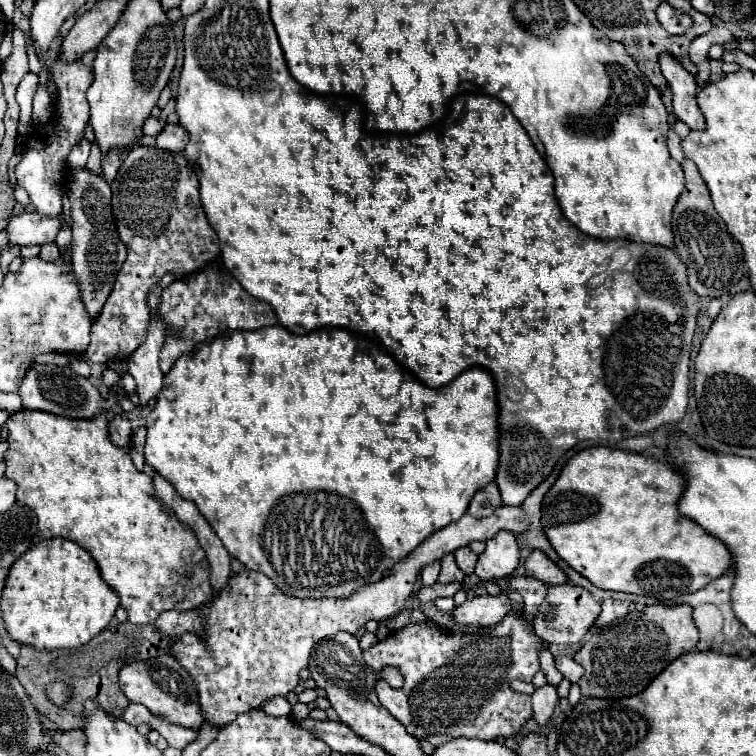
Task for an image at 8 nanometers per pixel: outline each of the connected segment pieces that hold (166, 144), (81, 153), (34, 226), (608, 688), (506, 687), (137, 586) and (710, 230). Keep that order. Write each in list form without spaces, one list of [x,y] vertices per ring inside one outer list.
[[[166,124],[162,134],[156,136],[156,146],[168,152],[182,152],[188,144],[188,132],[180,124]]]
[[[80,140],[80,144],[76,144],[68,156],[68,164],[70,168],[84,168],[86,160],[90,156],[90,142],[88,140]]]
[[[24,212],[20,216],[10,218],[8,224],[8,236],[10,242],[18,246],[30,246],[30,244],[46,244],[54,242],[56,234],[62,230],[64,218],[62,216],[38,216],[38,212]]]
[[[688,604],[680,606],[646,606],[644,610],[630,612],[624,618],[612,622],[610,626],[602,628],[596,632],[584,646],[574,654],[574,660],[584,666],[584,676],[580,680],[580,690],[582,696],[588,698],[626,698],[626,696],[636,696],[640,694],[672,660],[678,656],[690,652],[696,648],[698,642],[698,628],[692,622],[692,608]]]
[[[510,610],[500,624],[492,628],[472,628],[472,630],[454,630],[444,632],[434,620],[408,624],[402,630],[390,634],[390,638],[378,642],[376,646],[364,652],[364,660],[376,672],[384,666],[398,666],[404,678],[404,686],[400,690],[390,688],[386,680],[376,682],[376,694],[380,704],[398,720],[402,722],[412,736],[420,740],[428,740],[434,746],[446,744],[454,738],[480,738],[480,740],[498,740],[498,738],[512,738],[520,734],[522,726],[532,716],[532,700],[528,694],[514,692],[510,682],[524,680],[530,682],[532,676],[540,670],[538,654],[548,644],[542,644],[540,638],[534,634],[532,624],[524,618],[524,610]]]
[[[20,410],[16,414],[10,416],[10,420],[6,422],[8,430],[10,430],[10,436],[8,436],[8,452],[6,452],[6,476],[10,480],[14,480],[18,484],[18,494],[16,494],[16,500],[24,506],[30,506],[36,516],[38,516],[38,530],[42,534],[40,540],[48,540],[48,538],[56,538],[56,536],[62,536],[62,538],[68,538],[76,544],[80,544],[84,550],[90,552],[90,556],[96,560],[98,568],[100,568],[100,574],[104,578],[104,582],[110,584],[110,588],[118,594],[120,598],[120,606],[126,610],[128,614],[128,620],[132,624],[150,624],[150,622],[156,622],[156,618],[166,612],[166,610],[192,610],[200,604],[204,604],[210,596],[212,596],[212,590],[210,590],[210,582],[208,582],[208,574],[210,574],[210,566],[206,562],[206,554],[204,550],[200,548],[198,540],[196,540],[196,534],[186,526],[182,524],[180,520],[176,522],[176,518],[170,517],[170,512],[162,505],[162,501],[157,497],[154,492],[154,484],[152,484],[152,478],[146,476],[144,472],[136,470],[136,466],[132,464],[130,456],[126,450],[110,444],[110,438],[108,438],[108,422],[106,422],[106,412],[104,414],[98,414],[94,420],[70,420],[70,418],[62,418],[62,416],[54,416],[54,414],[48,414],[48,412],[36,412],[36,410]]]
[[[684,158],[682,162],[684,176],[686,176],[686,188],[680,194],[674,210],[672,210],[672,234],[674,234],[674,246],[680,258],[684,260],[688,268],[688,280],[690,288],[702,296],[702,298],[722,298],[730,296],[736,290],[736,284],[744,276],[744,256],[742,246],[736,242],[726,228],[726,222],[714,212],[710,192],[698,174],[698,168],[692,160]]]

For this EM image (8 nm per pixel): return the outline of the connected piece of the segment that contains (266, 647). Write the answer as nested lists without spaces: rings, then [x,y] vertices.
[[[502,504],[502,508],[496,508],[496,512],[486,518],[474,518],[474,516],[464,514],[456,524],[448,524],[448,528],[442,528],[440,532],[432,534],[410,556],[400,560],[400,564],[396,564],[392,568],[390,576],[384,576],[376,584],[366,584],[364,588],[356,590],[354,594],[350,594],[346,598],[300,600],[300,598],[282,594],[272,584],[272,580],[268,576],[264,576],[262,572],[242,570],[230,578],[230,584],[224,588],[224,592],[218,596],[218,600],[214,600],[208,608],[202,608],[206,622],[208,622],[206,638],[198,638],[196,634],[182,634],[174,642],[172,654],[198,682],[198,696],[200,696],[204,720],[208,724],[230,724],[236,720],[236,716],[250,712],[252,708],[260,708],[264,700],[268,700],[272,696],[286,696],[288,692],[292,692],[300,682],[300,676],[298,676],[300,670],[308,666],[312,646],[316,642],[320,642],[322,638],[328,638],[340,630],[356,634],[360,628],[364,628],[364,624],[368,620],[380,622],[392,614],[398,614],[402,610],[404,602],[408,600],[408,596],[412,594],[416,576],[424,568],[424,564],[440,560],[442,556],[446,556],[462,546],[468,546],[474,540],[486,542],[486,540],[490,540],[490,536],[496,536],[496,532],[506,530],[506,532],[512,532],[518,536],[518,534],[524,534],[528,528],[530,528],[530,518],[522,510],[522,506],[504,506]]]

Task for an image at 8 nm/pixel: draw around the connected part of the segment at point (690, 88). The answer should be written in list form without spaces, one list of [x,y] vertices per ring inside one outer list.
[[[670,54],[660,56],[660,66],[662,74],[668,80],[668,86],[672,90],[672,102],[674,102],[674,114],[680,118],[684,124],[688,124],[690,130],[704,130],[706,120],[696,104],[696,92],[698,84],[692,74],[688,74],[682,64],[672,58]]]

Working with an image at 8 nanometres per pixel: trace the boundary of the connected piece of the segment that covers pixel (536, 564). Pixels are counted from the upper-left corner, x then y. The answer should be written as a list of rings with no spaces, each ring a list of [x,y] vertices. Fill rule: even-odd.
[[[534,550],[528,558],[526,558],[526,574],[532,578],[542,580],[544,584],[556,586],[556,584],[566,584],[568,576],[540,550]]]

